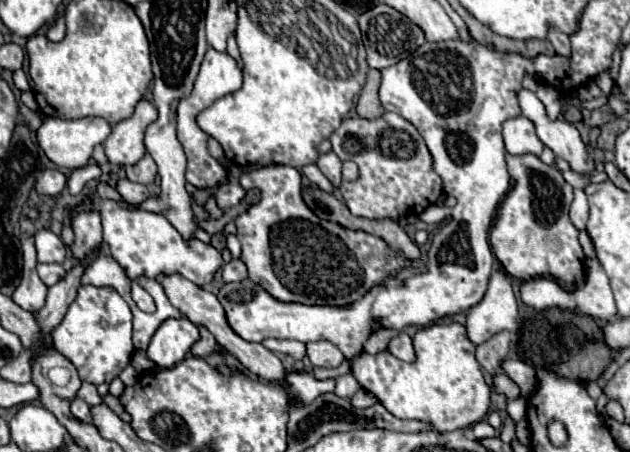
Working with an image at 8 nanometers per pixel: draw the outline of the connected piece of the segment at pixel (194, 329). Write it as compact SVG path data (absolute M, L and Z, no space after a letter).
M182 315L182 319L166 319L154 333L148 347L148 359L158 367L172 367L180 363L190 347L200 339L200 329Z

